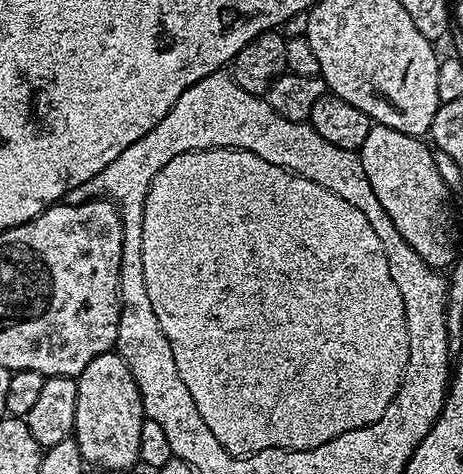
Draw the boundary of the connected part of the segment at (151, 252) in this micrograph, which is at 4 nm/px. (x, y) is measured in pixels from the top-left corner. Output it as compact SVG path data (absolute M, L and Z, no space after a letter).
M204 148L198 152L184 152L171 158L171 162L167 162L167 166L163 166L163 170L159 170L159 174L155 174L143 210L143 275L147 281L147 295L151 298L151 307L157 308L157 312L161 312L159 326L171 346L171 354L175 358L179 378L183 378L183 386L187 386L191 399L195 402L195 410L199 410L203 422L207 422L207 430L211 430L211 434L215 434L215 438L219 438L219 446L226 448L234 458L249 456L252 452L262 452L268 448L302 452L323 446L327 442L331 442L331 438L339 438L339 434L347 434L351 430L359 430L367 427L368 424L374 424L385 413L387 406L393 400L393 395L399 390L409 357L407 318L403 310L403 294L399 294L399 286L395 286L395 278L391 278L391 270L387 266L387 254L383 254L383 242L379 242L375 230L371 230L371 222L367 222L367 218L363 218L363 213L355 210L355 206L351 202L343 202L343 198L339 198L339 194L331 194L331 190L323 190L323 186L298 176L295 172L275 166L255 154L238 148Z

